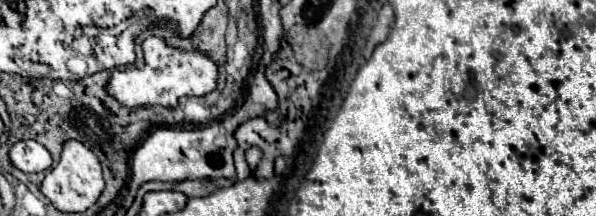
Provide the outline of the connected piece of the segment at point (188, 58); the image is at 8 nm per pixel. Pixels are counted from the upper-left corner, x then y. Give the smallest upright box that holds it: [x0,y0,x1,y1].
[108,37,218,109]

